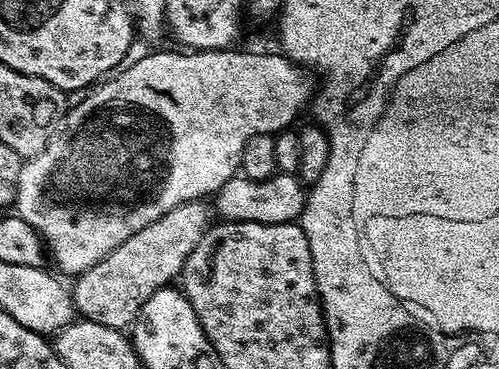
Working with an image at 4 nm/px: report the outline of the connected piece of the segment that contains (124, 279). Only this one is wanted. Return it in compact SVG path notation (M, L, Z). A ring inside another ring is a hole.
M189 203L184 204L184 212L170 210L172 216L168 215L168 220L158 218L145 229L138 230L130 238L126 238L120 246L102 258L100 262L79 279L75 281L76 292L74 288L74 308L77 313L85 320L93 320L96 324L105 324L107 328L127 329L127 324L131 322L132 315L139 313L142 306L155 295L152 288L160 291L169 287L177 278L172 272L180 276L176 268L183 273L185 268L181 266L180 260L189 263L192 253L188 248L195 252L192 244L197 248L201 247L202 242L196 239L196 236L205 239L205 232L210 228L210 212L206 207L200 212L204 204L199 208L191 208Z

